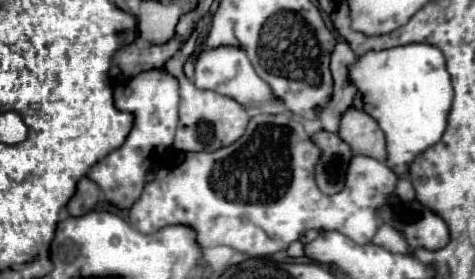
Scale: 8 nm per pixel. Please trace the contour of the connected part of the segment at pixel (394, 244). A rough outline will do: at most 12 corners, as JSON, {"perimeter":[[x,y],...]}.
{"perimeter":[[381,226],[371,244],[409,254],[407,240],[399,230]]}

